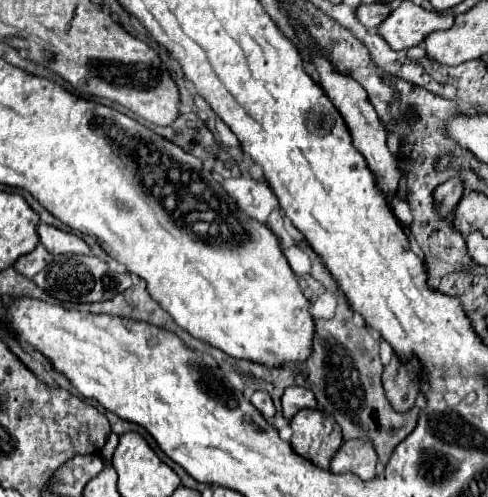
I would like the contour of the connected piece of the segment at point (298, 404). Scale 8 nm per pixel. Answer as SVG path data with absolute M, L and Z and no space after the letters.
M288 386L284 390L284 396L282 396L282 410L284 410L284 418L286 420L292 420L294 412L296 410L302 410L302 408L316 408L316 398L310 390L302 388L302 386Z

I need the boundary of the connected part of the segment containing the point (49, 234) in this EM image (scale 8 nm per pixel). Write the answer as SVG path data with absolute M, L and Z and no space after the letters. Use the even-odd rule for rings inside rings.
M38 224L36 232L50 254L90 254L88 244L76 234L62 232L48 224Z

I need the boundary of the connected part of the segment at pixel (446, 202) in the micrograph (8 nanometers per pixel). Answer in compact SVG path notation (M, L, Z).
M460 176L450 178L442 186L438 186L436 192L434 192L434 198L436 198L436 204L438 204L438 212L440 214L448 214L450 208L460 202L462 194L464 194L464 186L462 186L462 178Z

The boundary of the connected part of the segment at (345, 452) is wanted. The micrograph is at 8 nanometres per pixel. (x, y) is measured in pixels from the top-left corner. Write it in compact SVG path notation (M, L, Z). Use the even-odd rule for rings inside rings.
M348 440L340 446L338 454L330 464L330 472L344 474L352 472L360 480L372 480L376 476L378 456L370 442L364 440Z

